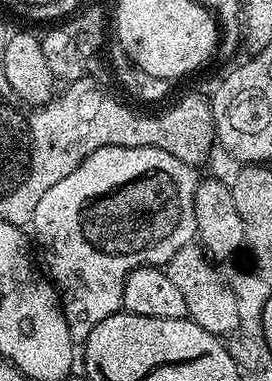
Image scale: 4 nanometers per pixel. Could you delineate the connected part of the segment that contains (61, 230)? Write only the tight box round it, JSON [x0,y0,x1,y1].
[31,144,199,342]

